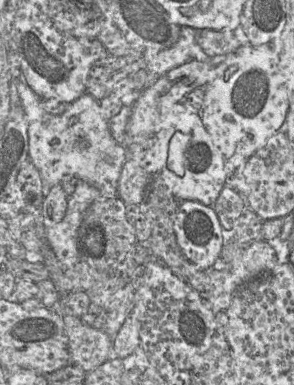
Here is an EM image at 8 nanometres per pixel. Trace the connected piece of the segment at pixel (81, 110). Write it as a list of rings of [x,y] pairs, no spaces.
[[[22,75],[17,80],[17,92],[28,121],[28,159],[39,171],[46,191],[61,184],[65,176],[74,175],[98,188],[102,197],[118,197],[118,180],[128,159],[127,151],[112,136],[99,101],[85,92],[63,114],[52,115],[45,111],[42,98],[24,82]]]

